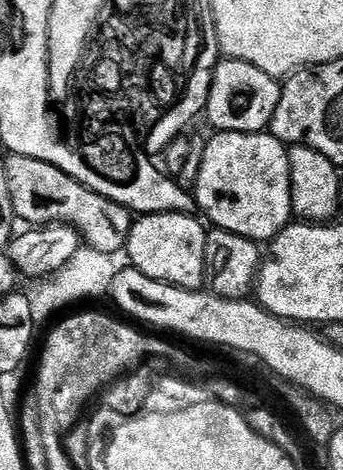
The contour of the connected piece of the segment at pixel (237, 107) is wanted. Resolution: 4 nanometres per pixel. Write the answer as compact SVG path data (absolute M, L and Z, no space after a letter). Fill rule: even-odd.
M221 58L212 77L206 120L217 132L237 131L255 135L269 126L278 109L281 84L254 65L237 59Z

